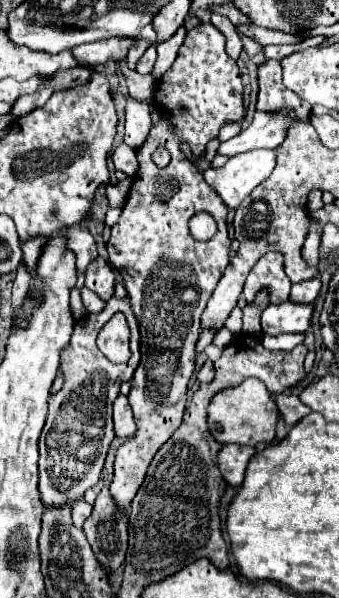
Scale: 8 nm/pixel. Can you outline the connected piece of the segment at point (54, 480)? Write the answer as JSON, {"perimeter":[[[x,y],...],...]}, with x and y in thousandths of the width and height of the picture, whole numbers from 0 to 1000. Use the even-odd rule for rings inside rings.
{"perimeter":[[[330,497],[289,525],[248,527],[224,537],[201,580],[177,594],[177,620],[189,627],[183,651],[147,664],[147,684],[136,711],[124,717],[118,747],[118,828],[136,848],[177,848],[177,841],[212,841],[271,814],[301,791],[301,778],[319,747],[336,734],[330,674],[354,661],[354,644],[383,637],[413,607],[413,557],[401,530],[383,517],[383,500]],[[336,523],[366,523],[389,554],[389,597],[366,610],[324,607],[307,590],[283,587],[283,560]]]}

